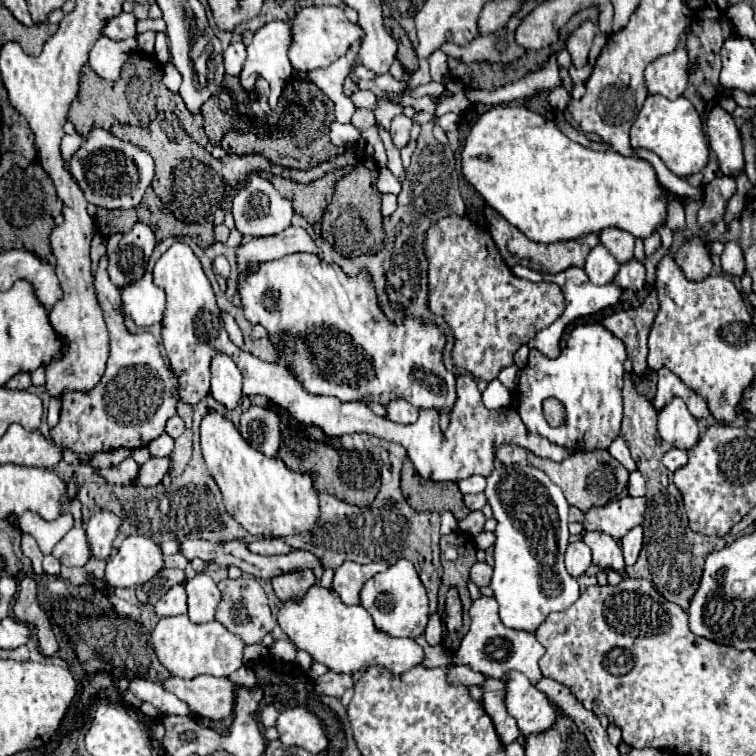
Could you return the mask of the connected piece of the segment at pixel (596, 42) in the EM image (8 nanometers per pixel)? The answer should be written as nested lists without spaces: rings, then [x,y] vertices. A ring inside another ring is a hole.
[[[598,33],[592,43],[592,46],[590,48],[589,56],[588,56],[588,63],[592,66],[595,64],[596,59],[598,58],[598,55],[600,54],[600,51],[604,47],[604,45],[607,43],[607,36]]]

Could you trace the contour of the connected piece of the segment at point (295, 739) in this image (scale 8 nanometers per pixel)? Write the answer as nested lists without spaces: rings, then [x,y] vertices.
[[[302,707],[284,709],[276,721],[280,741],[288,747],[304,747],[310,753],[320,753],[328,747],[328,739],[310,711]]]

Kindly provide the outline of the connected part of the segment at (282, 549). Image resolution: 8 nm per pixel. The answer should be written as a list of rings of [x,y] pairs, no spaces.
[[[264,539],[264,541],[256,541],[256,543],[250,543],[248,549],[252,553],[258,553],[258,555],[286,555],[290,551],[290,547],[282,541],[282,539]]]

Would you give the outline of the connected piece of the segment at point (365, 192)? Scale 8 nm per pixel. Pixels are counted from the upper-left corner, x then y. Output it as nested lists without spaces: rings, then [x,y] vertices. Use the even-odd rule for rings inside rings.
[[[362,161],[358,167],[354,167],[352,173],[338,179],[332,203],[326,207],[324,217],[322,217],[322,239],[332,241],[334,247],[342,255],[376,253],[386,243],[386,235],[382,227],[382,213],[380,213],[382,193],[376,189],[378,175],[370,165],[374,163]]]

